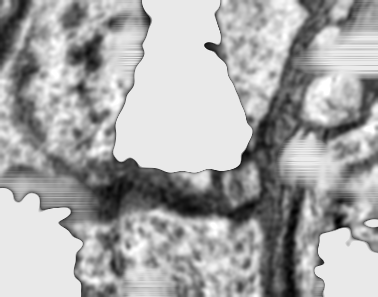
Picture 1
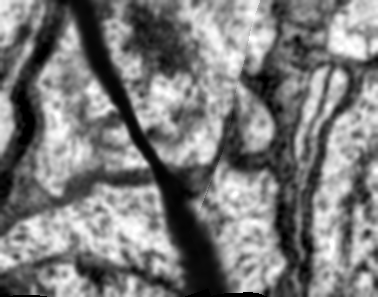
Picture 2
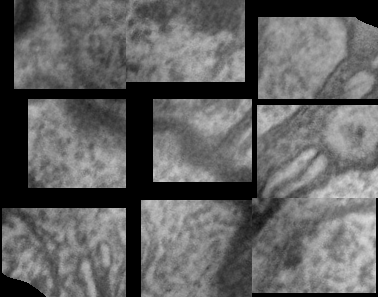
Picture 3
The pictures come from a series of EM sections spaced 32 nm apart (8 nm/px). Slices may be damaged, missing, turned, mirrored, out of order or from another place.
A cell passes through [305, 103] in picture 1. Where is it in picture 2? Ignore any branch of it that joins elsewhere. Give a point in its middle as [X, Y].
[373, 12]

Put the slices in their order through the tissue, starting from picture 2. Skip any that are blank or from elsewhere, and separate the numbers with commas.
2, 3, 1

